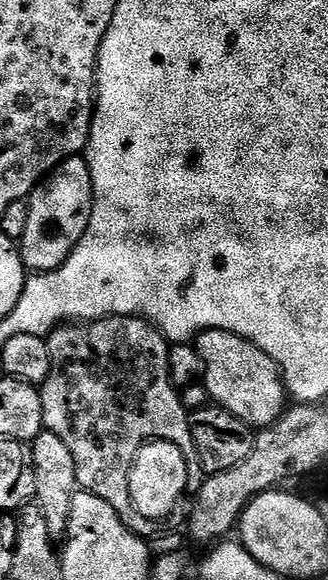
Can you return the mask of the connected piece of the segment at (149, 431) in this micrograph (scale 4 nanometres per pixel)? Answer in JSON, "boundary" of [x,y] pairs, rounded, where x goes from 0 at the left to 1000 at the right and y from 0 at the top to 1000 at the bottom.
{"boundary":[[[341,545],[317,552],[204,555],[152,574],[146,591],[159,638],[122,666],[137,743],[195,755],[195,769],[220,776],[241,843],[317,859],[357,883],[396,876],[384,869],[384,807],[396,807],[396,786],[436,778],[460,759],[546,766],[570,776],[591,771],[570,703],[555,697],[546,671],[518,657],[521,588],[442,550]]]}

